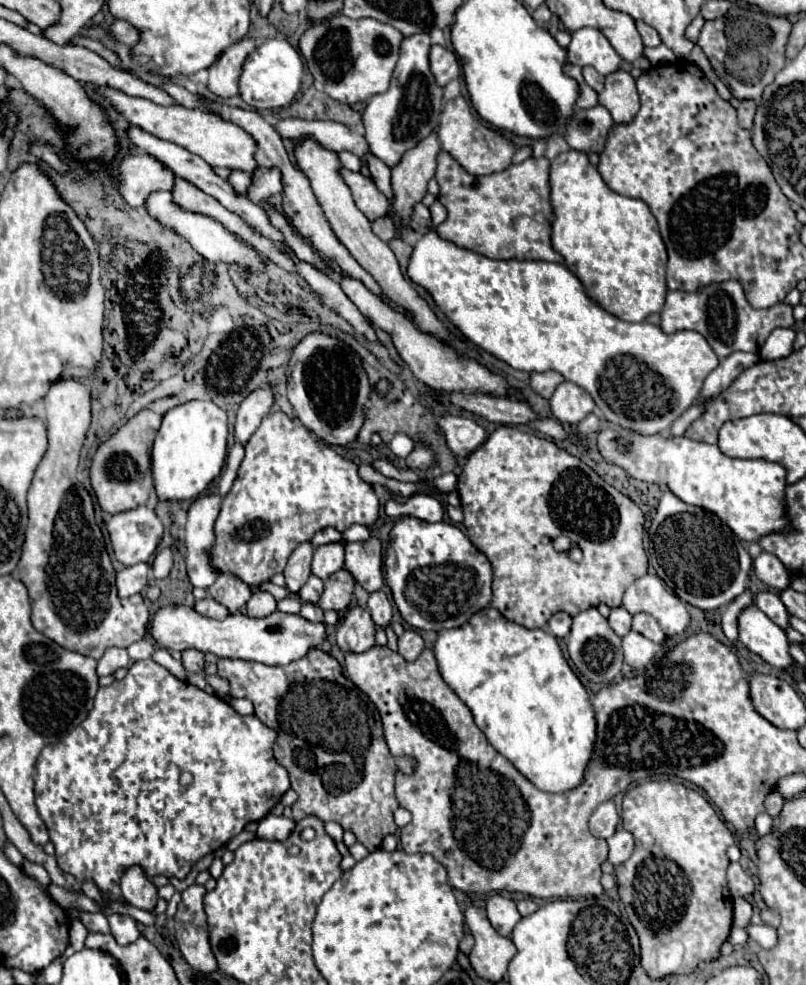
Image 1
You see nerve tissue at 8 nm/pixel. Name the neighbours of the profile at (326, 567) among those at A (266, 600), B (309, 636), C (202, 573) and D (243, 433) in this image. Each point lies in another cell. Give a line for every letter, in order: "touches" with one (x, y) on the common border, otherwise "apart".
A: apart
B: apart
C: apart
D: apart

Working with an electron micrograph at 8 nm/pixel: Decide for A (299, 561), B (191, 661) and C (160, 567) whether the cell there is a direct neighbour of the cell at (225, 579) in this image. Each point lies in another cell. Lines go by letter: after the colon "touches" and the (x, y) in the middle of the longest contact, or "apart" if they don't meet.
A: apart
B: apart
C: apart

